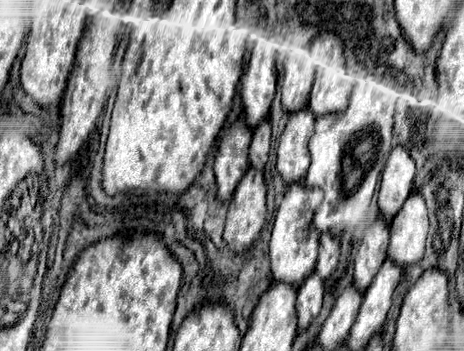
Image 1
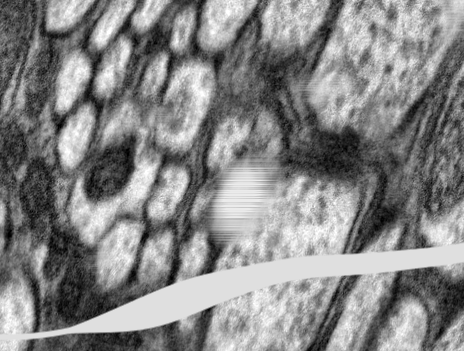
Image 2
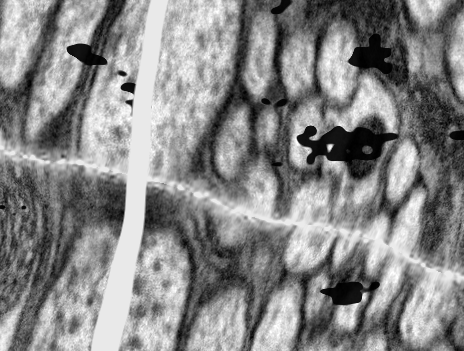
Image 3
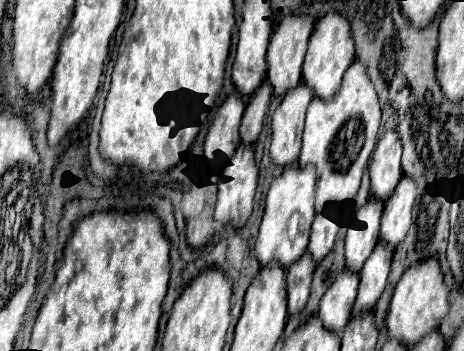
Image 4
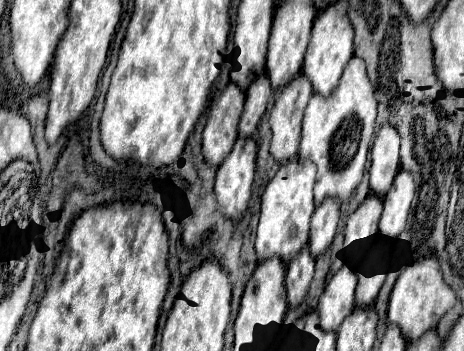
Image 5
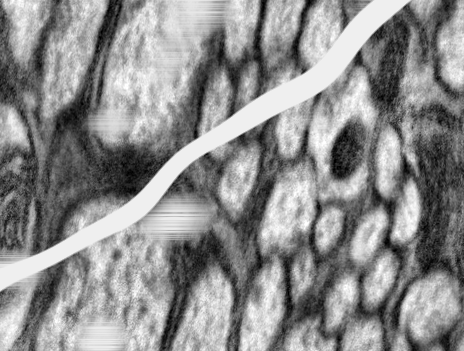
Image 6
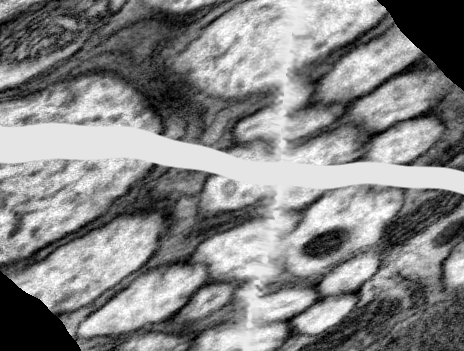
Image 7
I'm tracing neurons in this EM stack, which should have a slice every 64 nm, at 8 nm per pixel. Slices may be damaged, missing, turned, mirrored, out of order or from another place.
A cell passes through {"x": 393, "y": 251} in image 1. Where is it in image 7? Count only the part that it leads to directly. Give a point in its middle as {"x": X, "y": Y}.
{"x": 326, "y": 312}

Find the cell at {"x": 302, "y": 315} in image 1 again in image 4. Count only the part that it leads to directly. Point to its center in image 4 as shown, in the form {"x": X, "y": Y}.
{"x": 300, "y": 276}

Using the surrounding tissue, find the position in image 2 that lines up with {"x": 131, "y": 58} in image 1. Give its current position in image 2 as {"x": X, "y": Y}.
{"x": 316, "y": 317}

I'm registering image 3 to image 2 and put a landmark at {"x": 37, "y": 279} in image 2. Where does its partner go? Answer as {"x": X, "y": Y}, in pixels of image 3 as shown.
{"x": 410, "y": 37}

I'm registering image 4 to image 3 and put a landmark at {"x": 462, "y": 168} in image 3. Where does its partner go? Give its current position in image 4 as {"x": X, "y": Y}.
{"x": 448, "y": 166}

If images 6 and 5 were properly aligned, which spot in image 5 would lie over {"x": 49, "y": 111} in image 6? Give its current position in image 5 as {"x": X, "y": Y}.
{"x": 54, "y": 118}

